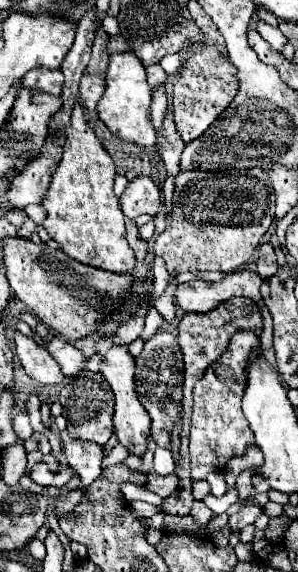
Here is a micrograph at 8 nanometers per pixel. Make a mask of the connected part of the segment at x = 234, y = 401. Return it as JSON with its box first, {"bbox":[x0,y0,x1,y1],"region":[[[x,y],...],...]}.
{"bbox":[189,330,261,480],"region":[[[241,330],[231,338],[225,354],[195,384],[195,404],[189,432],[191,480],[205,480],[209,472],[221,472],[231,458],[245,456],[247,448],[255,446],[249,422],[241,412],[241,396],[247,382],[247,368],[257,356],[261,356],[259,338],[249,330]]]}

